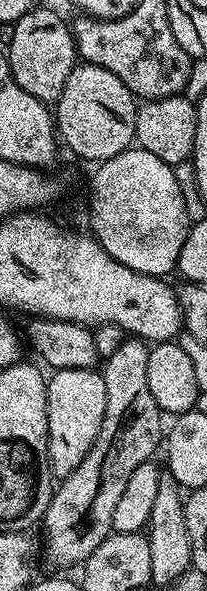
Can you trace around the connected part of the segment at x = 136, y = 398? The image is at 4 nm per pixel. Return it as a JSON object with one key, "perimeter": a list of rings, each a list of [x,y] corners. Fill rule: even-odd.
{"perimeter":[[[125,340],[110,357],[103,359],[102,373],[106,380],[106,412],[102,428],[90,452],[53,489],[52,499],[42,519],[44,554],[56,566],[79,567],[113,533],[114,508],[126,483],[138,464],[153,457],[156,445],[161,445],[160,418],[162,411],[150,396],[146,380],[146,360],[149,347],[140,340]]]}

